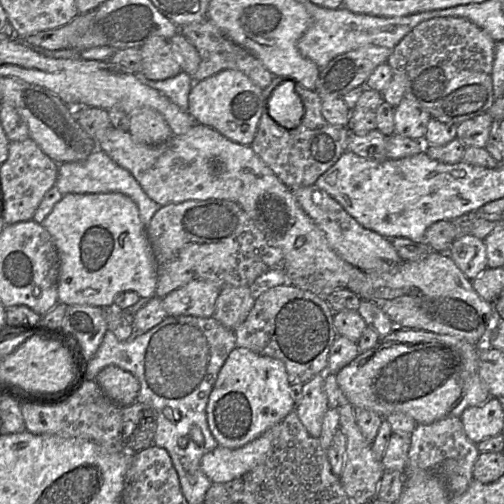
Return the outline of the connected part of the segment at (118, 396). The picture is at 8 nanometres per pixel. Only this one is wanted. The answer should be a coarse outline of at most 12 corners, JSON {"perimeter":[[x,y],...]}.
{"perimeter":[[109,365],[95,378],[121,407],[135,402],[140,384],[128,371]]}

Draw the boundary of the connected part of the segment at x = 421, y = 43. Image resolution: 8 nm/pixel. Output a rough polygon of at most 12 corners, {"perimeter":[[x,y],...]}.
{"perimeter":[[466,18],[415,26],[387,63],[461,122],[494,101],[496,42]]}

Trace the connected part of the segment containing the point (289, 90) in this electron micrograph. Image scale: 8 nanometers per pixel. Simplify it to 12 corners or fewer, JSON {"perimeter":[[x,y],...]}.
{"perimeter":[[284,79],[268,100],[270,117],[297,128],[304,105],[292,79]]}

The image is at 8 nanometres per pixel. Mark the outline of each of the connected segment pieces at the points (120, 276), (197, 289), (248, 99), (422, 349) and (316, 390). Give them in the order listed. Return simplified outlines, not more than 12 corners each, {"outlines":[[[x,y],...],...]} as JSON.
{"outlines":[[[64,194],[40,223],[58,302],[155,295],[136,203]],[[192,280],[162,298],[167,316],[209,318],[220,287]],[[241,71],[194,83],[187,112],[250,145],[263,90]],[[394,327],[335,376],[417,424],[491,397],[479,346]],[[324,376],[302,384],[294,409],[307,432],[320,437],[329,408]]]}

